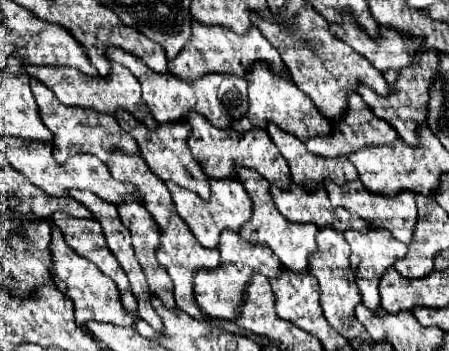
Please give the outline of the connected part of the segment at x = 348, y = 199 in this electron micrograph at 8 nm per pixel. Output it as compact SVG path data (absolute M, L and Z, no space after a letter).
M350 180L342 186L334 184L334 182L324 182L324 188L328 192L328 198L332 202L332 206L344 206L346 210L358 214L360 218L366 218L368 224L372 226L384 226L392 232L394 238L398 238L404 244L412 242L412 230L416 226L416 202L414 202L414 194L410 194L410 190L402 190L402 194L398 194L398 198L378 198L378 194L370 194L370 190L366 190L362 186L362 182L358 180Z

